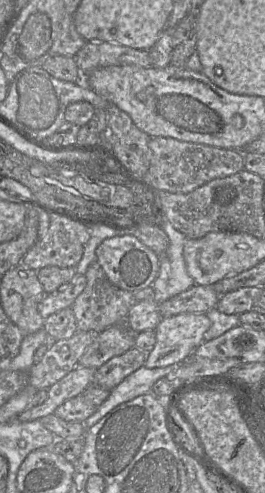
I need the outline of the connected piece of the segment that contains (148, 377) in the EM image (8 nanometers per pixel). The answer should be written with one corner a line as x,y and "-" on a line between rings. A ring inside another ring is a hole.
180,363
162,368
148,369
145,366
127,376
120,384
111,390
109,397
97,410
83,421
88,430
117,406
133,400
134,398
150,393
153,385
172,371
177,371

